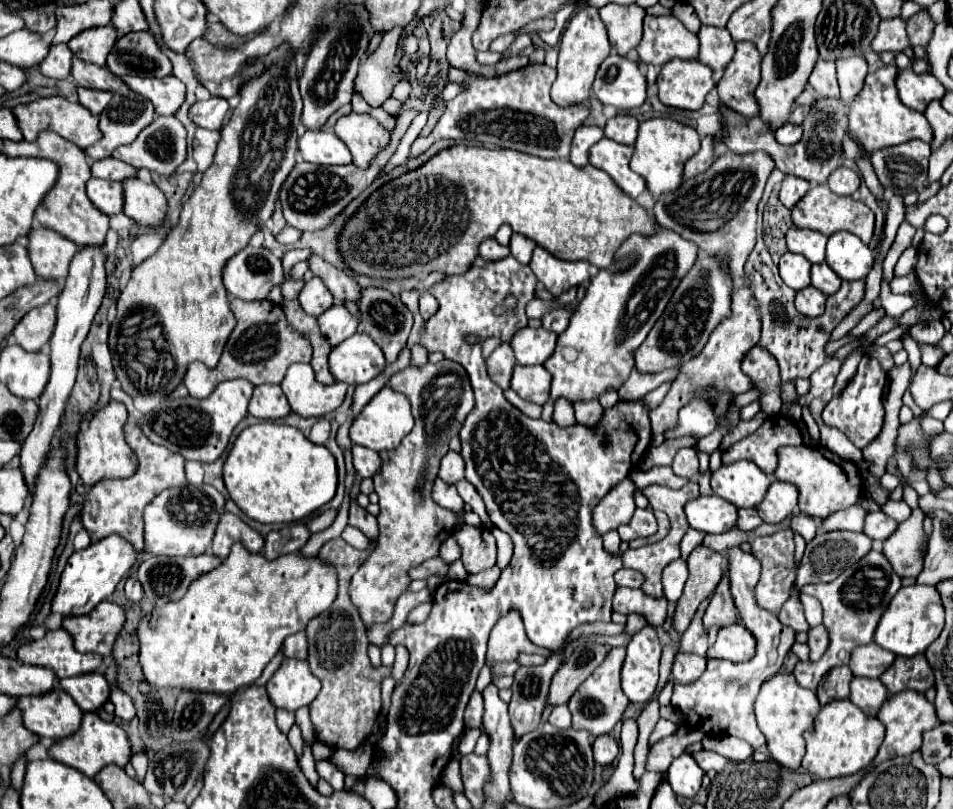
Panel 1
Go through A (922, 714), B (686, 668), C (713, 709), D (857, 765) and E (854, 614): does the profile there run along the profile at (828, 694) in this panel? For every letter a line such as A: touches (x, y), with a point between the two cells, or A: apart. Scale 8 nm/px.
A: apart
B: apart
C: apart
D: touches (834, 700)
E: touches (824, 676)

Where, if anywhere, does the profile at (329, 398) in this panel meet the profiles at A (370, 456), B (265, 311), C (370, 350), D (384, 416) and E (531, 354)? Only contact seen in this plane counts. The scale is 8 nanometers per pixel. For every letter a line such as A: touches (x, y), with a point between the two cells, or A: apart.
A: apart
B: touches (290, 366)
C: touches (343, 382)
D: apart
E: apart

